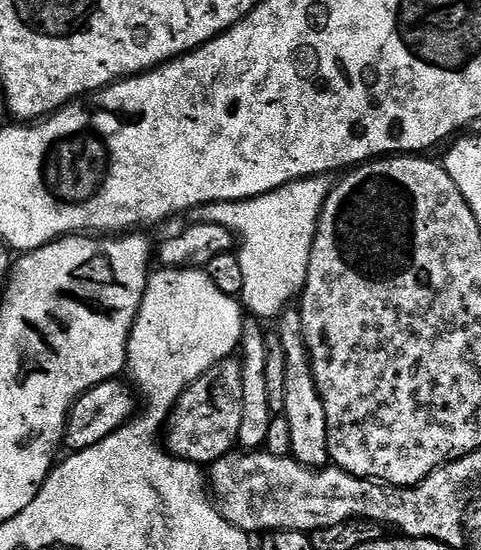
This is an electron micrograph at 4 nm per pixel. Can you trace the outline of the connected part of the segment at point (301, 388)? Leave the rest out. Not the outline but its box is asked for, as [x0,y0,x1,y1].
[278,309,329,469]

